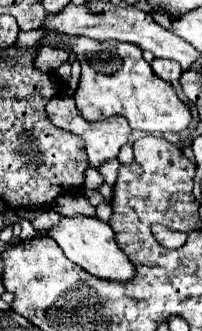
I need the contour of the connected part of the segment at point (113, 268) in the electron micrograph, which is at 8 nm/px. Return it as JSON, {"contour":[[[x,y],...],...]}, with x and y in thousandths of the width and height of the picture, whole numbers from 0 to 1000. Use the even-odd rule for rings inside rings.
{"contour":[[[366,650],[366,656],[307,656],[248,698],[238,710],[297,740],[317,770],[386,795],[406,813],[426,813],[446,831],[475,831],[495,843],[535,849],[634,849],[673,825],[614,758],[594,758],[554,692],[535,674],[475,662],[475,656],[426,656],[426,650]]]}

